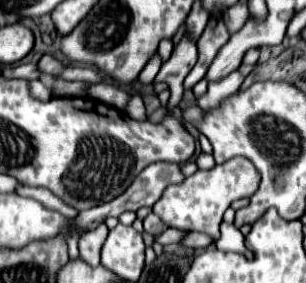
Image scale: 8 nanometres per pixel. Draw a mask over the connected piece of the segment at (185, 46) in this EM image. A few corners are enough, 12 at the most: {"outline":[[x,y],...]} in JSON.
{"outline":[[184,35],[156,75],[170,89],[170,105],[182,99],[182,81],[198,51]]}

